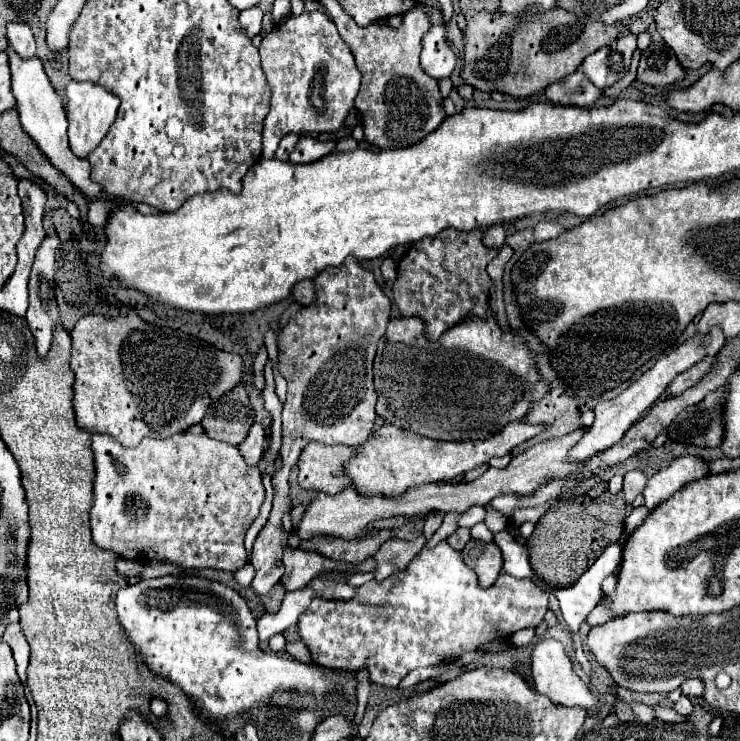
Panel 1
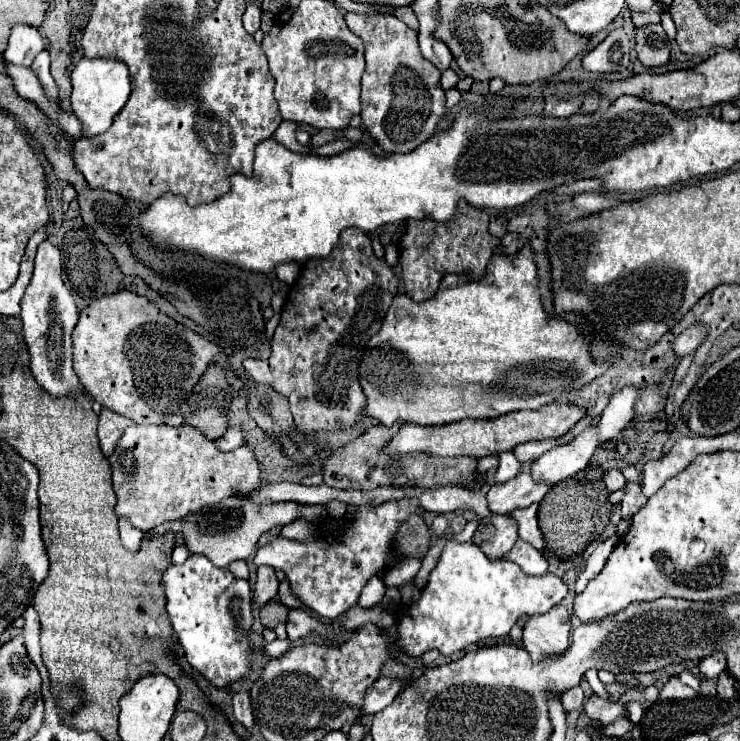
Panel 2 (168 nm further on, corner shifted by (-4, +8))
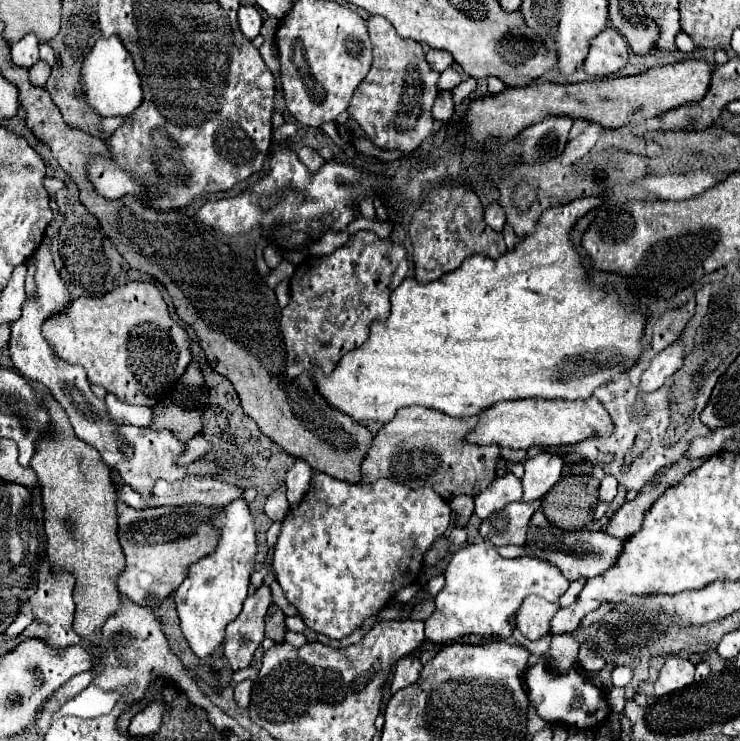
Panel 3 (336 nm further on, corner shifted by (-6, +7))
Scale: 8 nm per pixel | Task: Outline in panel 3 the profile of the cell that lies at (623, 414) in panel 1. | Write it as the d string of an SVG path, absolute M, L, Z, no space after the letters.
M538 453L524 463L522 477L522 501L542 499L550 487L560 479L560 471L564 467L564 459L560 455Z

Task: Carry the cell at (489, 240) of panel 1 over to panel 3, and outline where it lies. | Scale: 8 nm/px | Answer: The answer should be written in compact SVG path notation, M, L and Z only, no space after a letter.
M490 203L484 207L484 221L494 229L494 231L502 231L504 223L506 223L506 215L502 211L502 207L498 203Z

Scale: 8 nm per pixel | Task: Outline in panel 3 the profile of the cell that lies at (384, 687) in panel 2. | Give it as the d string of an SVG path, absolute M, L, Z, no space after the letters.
M402 657L396 665L396 673L394 673L394 681L392 681L392 691L398 691L402 687L410 687L420 679L420 671L422 671L422 663L414 657Z

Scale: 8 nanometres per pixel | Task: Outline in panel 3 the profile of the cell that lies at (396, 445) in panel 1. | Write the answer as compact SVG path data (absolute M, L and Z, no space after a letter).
M596 397L584 399L584 401L548 401L548 399L520 399L520 401L500 401L494 407L486 409L478 417L478 425L468 433L468 441L480 443L480 445L500 445L500 447L510 447L510 449L530 449L534 445L538 447L558 447L558 445L574 445L580 443L588 437L608 437L614 431L614 423L608 415L608 411L602 407L602 403Z

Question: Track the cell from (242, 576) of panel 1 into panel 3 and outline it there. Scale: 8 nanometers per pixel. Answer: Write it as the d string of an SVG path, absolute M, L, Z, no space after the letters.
M312 469L304 499L292 507L282 521L272 565L286 599L298 609L306 627L342 641L360 629L366 619L378 617L402 587L418 579L426 551L444 535L448 521L448 501L428 487L410 489L392 479L352 485Z

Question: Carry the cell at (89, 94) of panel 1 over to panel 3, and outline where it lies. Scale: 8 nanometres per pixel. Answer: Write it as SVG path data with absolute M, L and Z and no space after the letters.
M116 35L100 37L92 47L92 51L86 55L82 67L82 83L88 105L102 117L116 117L116 115L128 117L142 103L140 75L134 69L132 55L126 51L120 37Z

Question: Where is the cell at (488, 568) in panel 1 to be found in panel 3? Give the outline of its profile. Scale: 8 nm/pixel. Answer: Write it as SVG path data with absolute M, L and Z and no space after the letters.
M540 501L512 503L502 511L492 513L480 525L480 535L492 545L524 545L532 515L540 509Z

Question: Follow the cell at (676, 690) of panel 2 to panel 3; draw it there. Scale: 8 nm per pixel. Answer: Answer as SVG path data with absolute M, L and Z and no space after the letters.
M668 657L660 669L658 681L654 683L654 695L662 697L666 693L684 689L694 683L694 665L684 657Z

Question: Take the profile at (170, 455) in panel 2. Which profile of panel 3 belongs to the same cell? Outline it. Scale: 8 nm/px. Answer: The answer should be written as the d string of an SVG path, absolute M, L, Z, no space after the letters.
M50 239L42 241L38 251L34 253L34 259L36 259L38 301L26 301L22 307L22 317L10 325L10 331L12 331L10 333L10 359L14 363L14 367L24 377L40 381L50 389L54 399L62 405L70 417L70 423L72 423L76 435L82 441L86 441L88 445L92 445L100 453L102 461L106 465L110 465L112 469L116 469L120 473L120 477L126 483L130 483L130 487L134 487L140 495L148 497L152 485L158 479L172 483L172 481L178 481L186 475L206 477L206 475L216 473L216 465L212 461L200 461L198 459L198 461L190 463L188 467L176 465L178 455L184 451L184 443L178 441L168 429L152 431L148 427L134 427L130 423L122 423L122 425L112 423L112 419L108 417L105 401L98 399L92 392L84 368L70 365L64 359L56 357L54 349L42 337L42 323L48 317L52 317L56 311L60 311L64 305L68 305L70 295L68 295L68 289L66 289L64 281L60 279L54 263L52 263Z

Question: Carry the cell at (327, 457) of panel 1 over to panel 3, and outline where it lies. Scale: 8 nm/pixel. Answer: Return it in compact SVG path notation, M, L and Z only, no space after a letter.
M404 407L386 423L362 463L362 483L372 483L380 477L400 479L406 487L432 487L440 497L450 501L456 495L478 495L488 489L496 477L500 457L498 445L468 445L464 437L474 421L452 419L428 407Z

